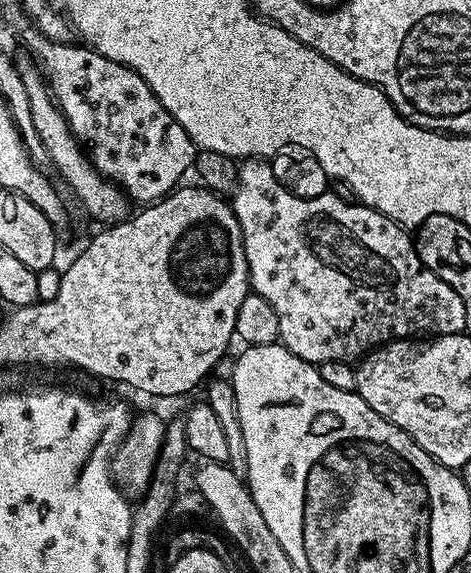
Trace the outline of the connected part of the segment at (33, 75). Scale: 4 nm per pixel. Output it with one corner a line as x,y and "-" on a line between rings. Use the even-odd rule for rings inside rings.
35,62
20,63
18,70
22,81
26,85
26,93
30,97
30,113
34,117
34,129
42,141
47,158
52,158
54,166
60,170
62,178
68,182
69,187
78,198
84,202
84,207
96,219
101,219
101,224
111,225
121,223
130,214
130,200
115,183
111,183
96,170
91,159
88,158
81,142
72,134
70,125
60,108
56,105
56,100
52,98
48,84

